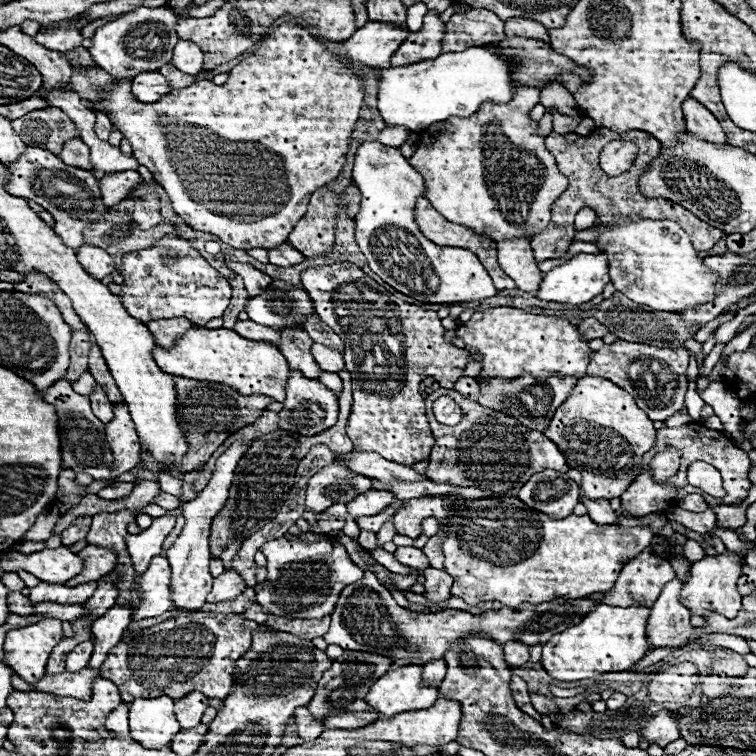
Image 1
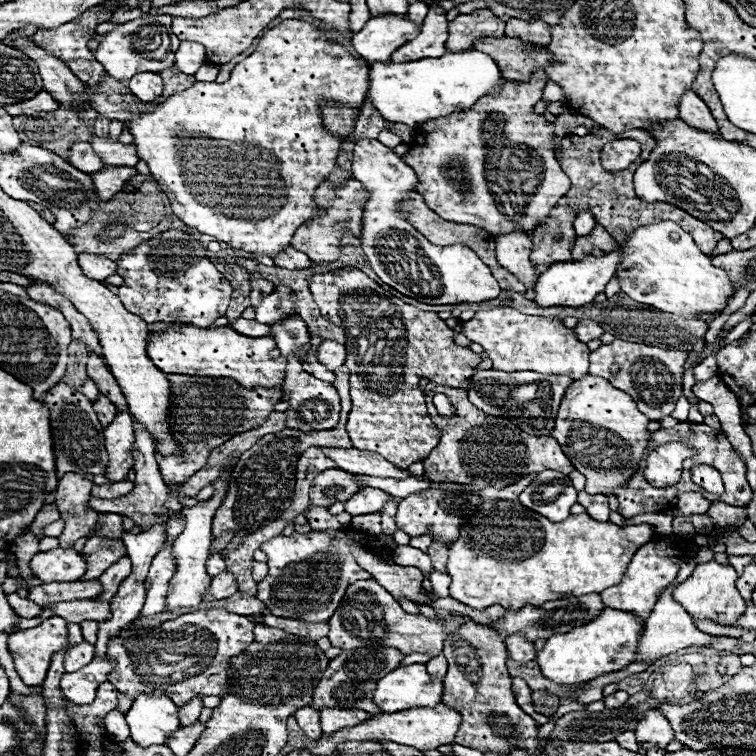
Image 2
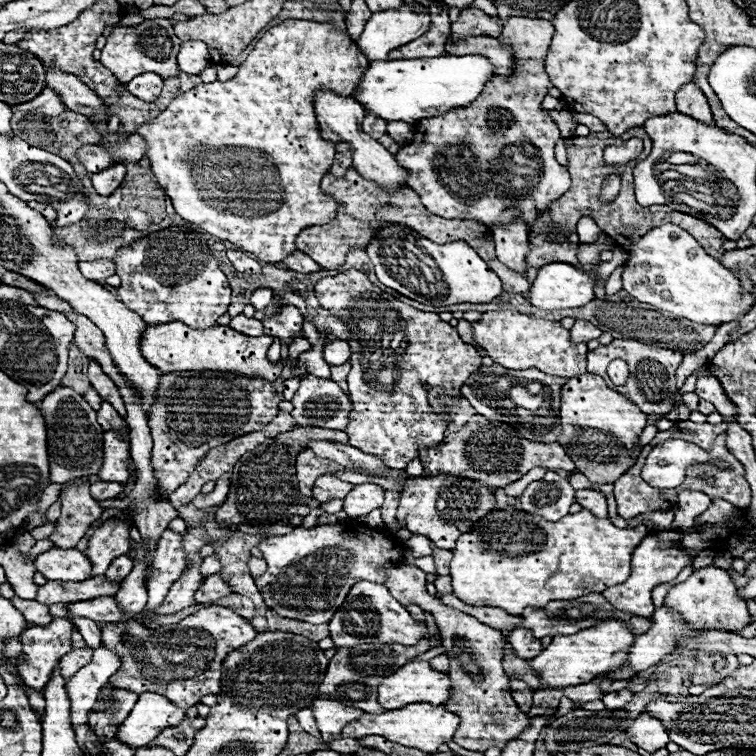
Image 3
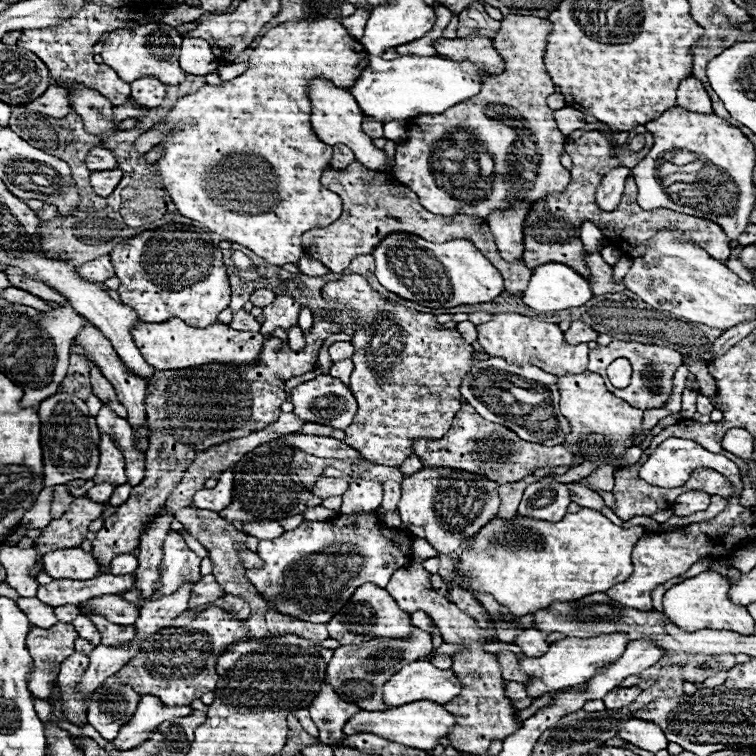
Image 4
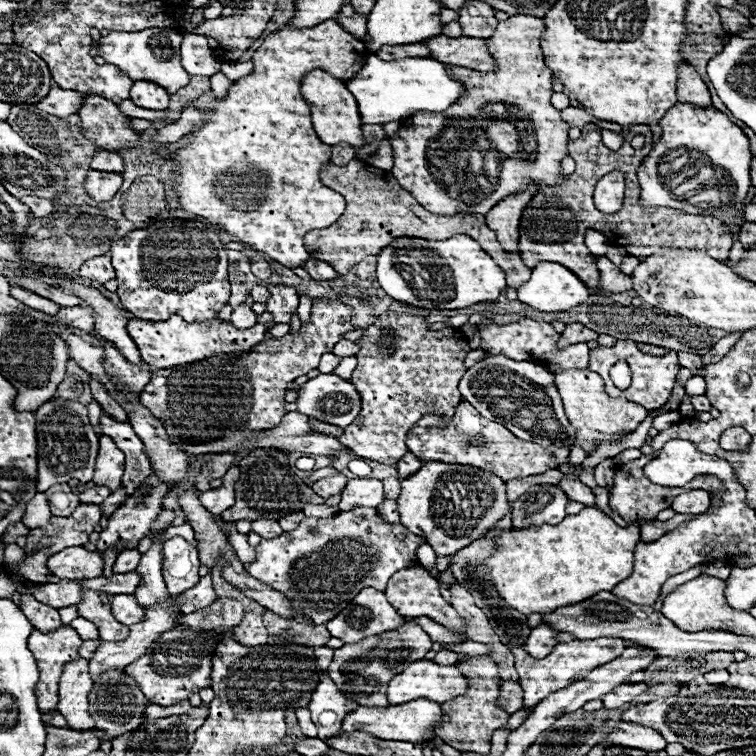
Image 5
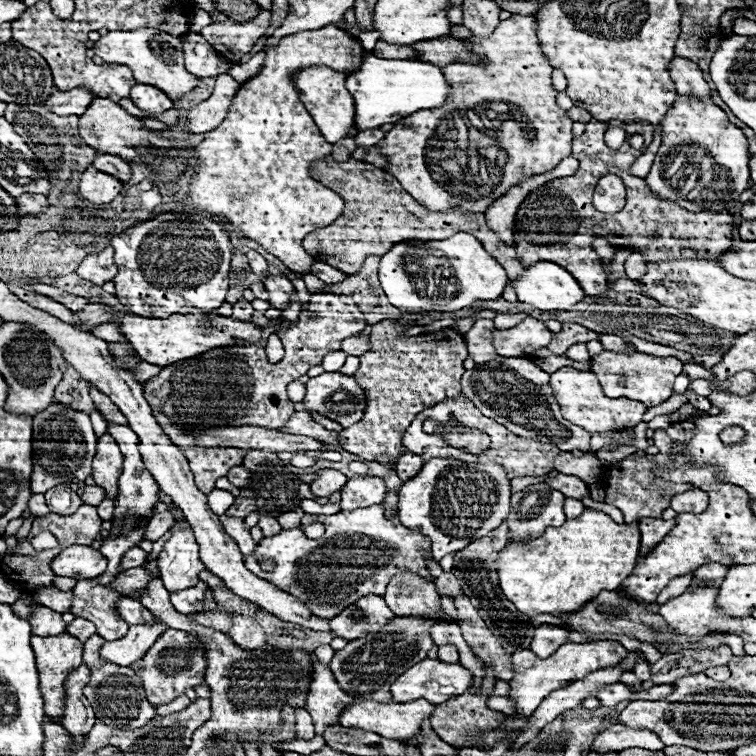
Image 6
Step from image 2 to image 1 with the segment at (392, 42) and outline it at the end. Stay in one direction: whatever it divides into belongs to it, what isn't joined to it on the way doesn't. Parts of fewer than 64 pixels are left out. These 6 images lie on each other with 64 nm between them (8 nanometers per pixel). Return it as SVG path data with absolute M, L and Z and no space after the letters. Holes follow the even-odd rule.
M366 22L342 42L344 58L366 68L388 68L390 56L406 40L410 30L400 30L382 22Z

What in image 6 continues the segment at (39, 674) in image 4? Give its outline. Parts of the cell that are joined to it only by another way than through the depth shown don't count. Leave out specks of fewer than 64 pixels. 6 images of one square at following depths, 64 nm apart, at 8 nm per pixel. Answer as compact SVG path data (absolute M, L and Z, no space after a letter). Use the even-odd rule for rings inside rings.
M62 632L58 636L32 636L30 644L36 654L36 666L40 672L40 692L44 700L44 712L46 716L60 718L64 712L64 706L62 706L64 704L64 680L66 680L66 674L74 666L82 664L82 642L68 632Z

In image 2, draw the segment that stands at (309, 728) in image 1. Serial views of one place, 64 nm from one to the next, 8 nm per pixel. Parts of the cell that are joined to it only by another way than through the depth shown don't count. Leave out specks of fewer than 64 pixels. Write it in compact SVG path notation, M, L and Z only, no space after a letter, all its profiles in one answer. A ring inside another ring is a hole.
M304 706L302 710L296 710L294 718L298 720L298 726L302 728L304 736L310 738L310 740L318 740L322 736L322 730L320 730L320 718L318 718L318 712L310 706Z

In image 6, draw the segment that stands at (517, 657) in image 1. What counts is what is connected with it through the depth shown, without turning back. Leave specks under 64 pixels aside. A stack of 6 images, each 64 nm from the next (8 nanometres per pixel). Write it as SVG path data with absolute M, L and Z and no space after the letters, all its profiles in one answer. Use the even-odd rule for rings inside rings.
M542 624L536 628L530 650L538 656L538 658L548 658L550 654L554 654L558 650L560 644L564 644L568 638L568 630L560 628L560 626L550 626L550 624Z

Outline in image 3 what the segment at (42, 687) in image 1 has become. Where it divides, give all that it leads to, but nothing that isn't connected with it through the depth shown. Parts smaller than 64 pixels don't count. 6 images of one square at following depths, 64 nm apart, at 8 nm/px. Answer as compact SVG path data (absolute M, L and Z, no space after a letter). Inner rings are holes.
M104 646L94 650L92 662L82 666L72 678L66 680L64 688L72 700L72 724L88 722L88 710L94 706L98 690L118 670L120 656L108 652Z

